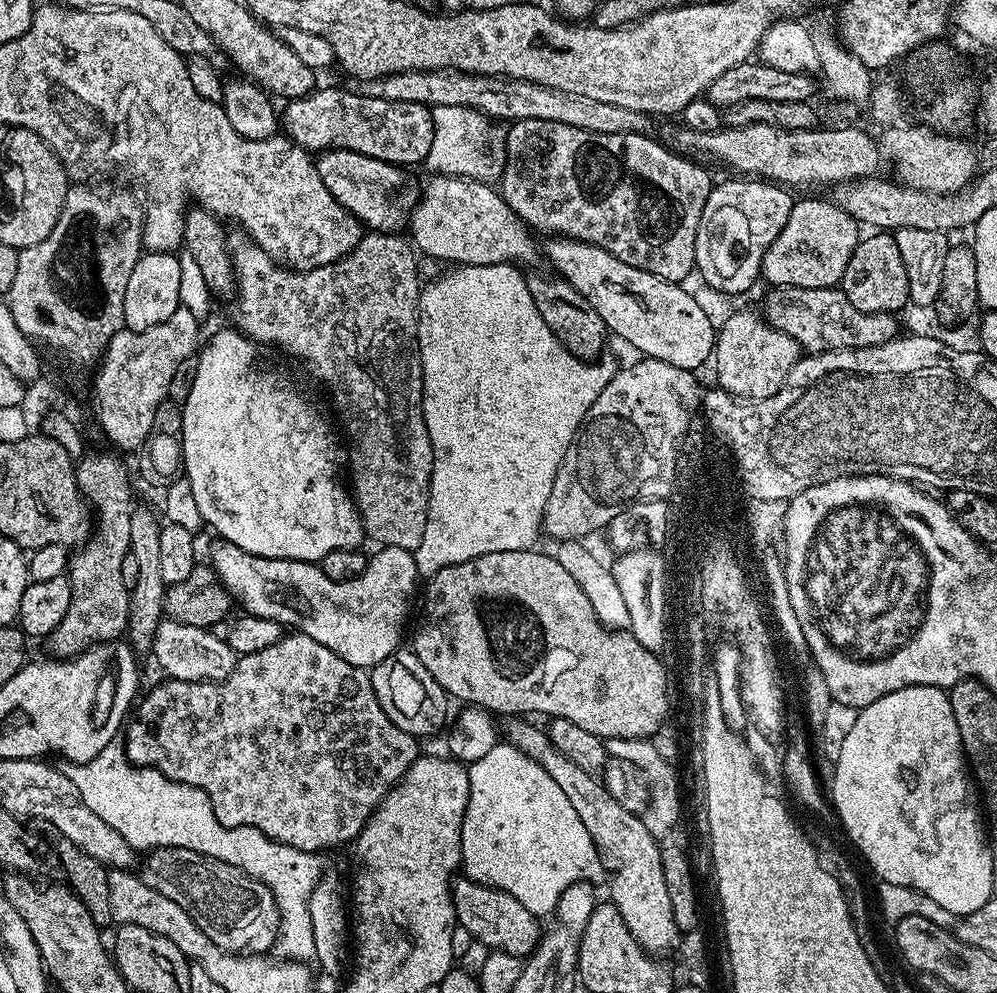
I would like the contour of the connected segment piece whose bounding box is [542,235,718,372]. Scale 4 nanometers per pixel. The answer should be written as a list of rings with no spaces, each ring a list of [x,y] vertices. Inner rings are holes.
[[[553,235],[545,239],[542,244],[542,252],[548,255],[550,263],[556,267],[555,275],[566,281],[594,310],[598,310],[602,322],[607,326],[609,333],[613,337],[621,336],[628,340],[632,348],[640,351],[641,357],[650,360],[661,360],[670,362],[670,366],[678,366],[682,370],[691,372],[700,370],[704,363],[713,359],[716,351],[717,325],[712,325],[712,320],[708,317],[708,312],[684,289],[679,283],[663,280],[646,270],[638,270],[638,266],[630,266],[627,262],[622,262],[622,258],[614,258],[606,250],[602,250],[593,244],[587,244],[581,240],[572,240],[568,236]]]

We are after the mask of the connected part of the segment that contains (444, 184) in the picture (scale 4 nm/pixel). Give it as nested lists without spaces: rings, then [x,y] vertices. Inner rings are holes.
[[[429,175],[428,181],[423,181],[420,199],[412,212],[410,221],[410,240],[421,253],[433,256],[436,260],[453,260],[456,266],[465,264],[503,264],[505,262],[517,266],[532,264],[538,256],[538,240],[533,229],[510,210],[504,197],[492,184],[483,184],[480,180],[471,180],[465,176]]]

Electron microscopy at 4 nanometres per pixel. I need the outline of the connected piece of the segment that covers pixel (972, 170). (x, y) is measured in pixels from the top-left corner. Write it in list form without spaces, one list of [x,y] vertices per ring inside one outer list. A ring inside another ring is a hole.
[[[888,126],[878,136],[880,151],[885,157],[892,159],[896,167],[895,179],[906,188],[922,192],[933,192],[941,196],[962,190],[975,179],[981,167],[977,145],[967,144],[964,138],[952,134],[933,132],[921,126],[911,132],[901,126]]]

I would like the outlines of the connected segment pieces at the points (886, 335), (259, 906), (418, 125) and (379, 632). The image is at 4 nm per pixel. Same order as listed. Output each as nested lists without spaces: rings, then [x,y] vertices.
[[[777,288],[771,289],[772,293],[764,300],[762,315],[772,327],[782,330],[782,334],[790,334],[794,342],[800,344],[805,353],[813,352],[836,352],[840,348],[869,348],[885,344],[888,340],[896,339],[898,329],[896,329],[897,317],[891,312],[863,312],[854,310],[850,306],[850,298],[835,288]]]
[[[157,848],[145,856],[148,857],[145,858],[144,865],[138,868],[138,875],[144,879],[146,886],[178,902],[178,906],[182,906],[182,910],[186,910],[186,914],[194,918],[198,930],[202,930],[202,934],[206,934],[206,938],[214,942],[214,946],[237,954],[264,954],[269,951],[267,948],[271,949],[275,945],[276,936],[280,933],[280,915],[274,902],[274,894],[265,884],[218,858],[203,856],[194,850]]]
[[[317,87],[309,96],[303,96],[297,100],[289,100],[282,108],[282,132],[289,140],[292,140],[299,148],[307,150],[312,154],[319,154],[328,151],[330,148],[349,148],[358,154],[366,154],[370,158],[378,158],[379,160],[387,160],[395,162],[401,166],[412,166],[408,164],[423,165],[430,154],[430,144],[434,140],[434,122],[432,121],[432,108],[427,104],[419,104],[418,102],[394,102],[386,98],[370,98],[369,96],[360,95],[359,91],[352,90],[347,92],[344,88],[323,88]]]
[[[217,541],[216,546],[212,550],[212,554],[209,558],[210,566],[215,570],[219,576],[219,580],[223,583],[223,586],[229,593],[231,593],[233,599],[244,606],[243,611],[247,615],[260,618],[270,618],[271,621],[277,621],[281,624],[281,627],[298,631],[306,634],[310,638],[314,638],[316,642],[321,642],[322,645],[338,654],[344,661],[350,662],[356,668],[363,668],[365,670],[371,669],[380,661],[384,661],[390,653],[399,649],[400,638],[404,630],[404,624],[408,618],[410,612],[410,606],[414,598],[414,592],[418,582],[420,582],[420,575],[417,570],[417,562],[415,553],[403,550],[401,547],[379,547],[375,555],[372,554],[368,559],[366,570],[358,578],[348,579],[346,582],[334,582],[333,579],[327,578],[320,566],[313,561],[298,560],[298,559],[272,559],[262,558],[261,556],[250,554],[249,551],[242,550],[241,547],[234,546],[233,543],[228,541]]]

